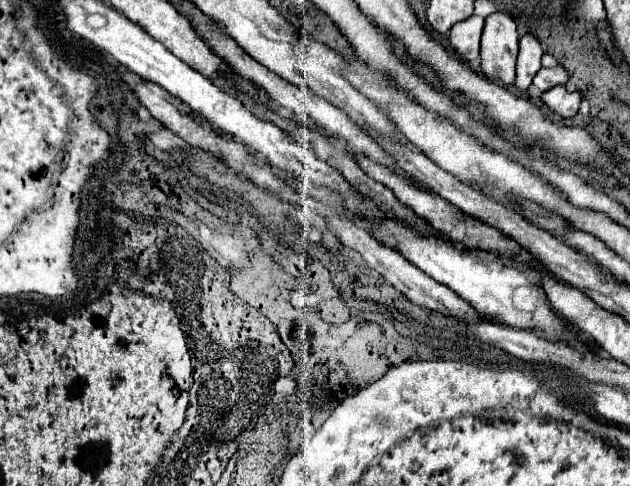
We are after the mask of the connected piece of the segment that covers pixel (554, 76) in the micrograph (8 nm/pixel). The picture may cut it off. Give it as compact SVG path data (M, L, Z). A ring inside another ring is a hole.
M554 66L554 68L542 68L538 70L538 74L534 76L534 86L540 92L546 92L558 84L566 84L568 82L568 72L562 66Z

